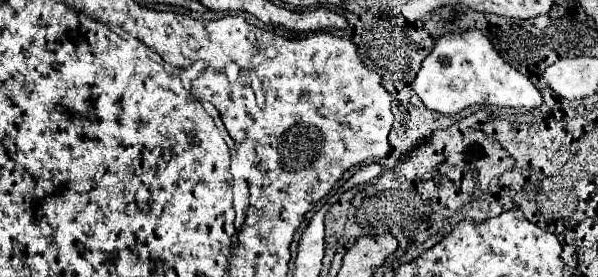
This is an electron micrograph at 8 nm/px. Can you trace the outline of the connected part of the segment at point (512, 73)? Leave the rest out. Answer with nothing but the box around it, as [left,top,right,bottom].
[413,28,541,114]

